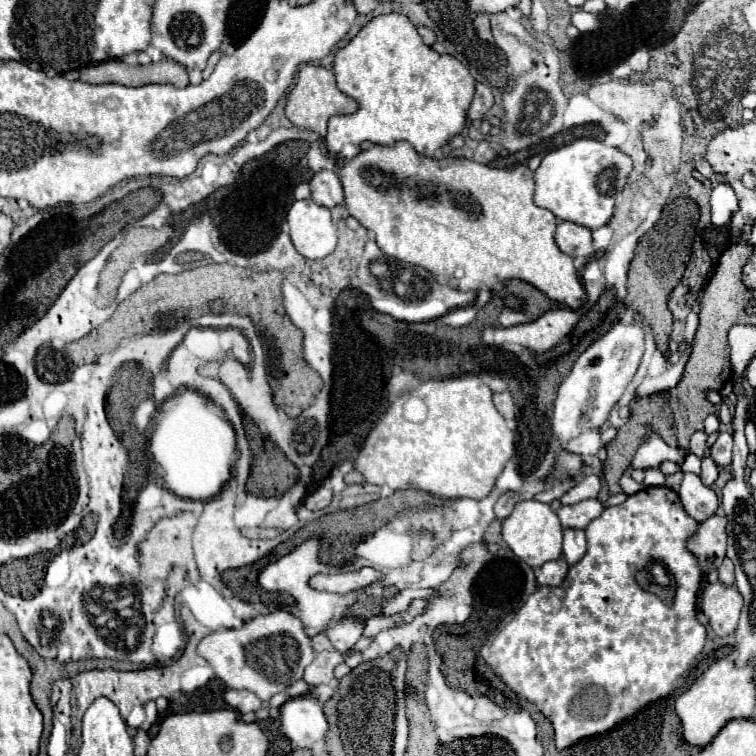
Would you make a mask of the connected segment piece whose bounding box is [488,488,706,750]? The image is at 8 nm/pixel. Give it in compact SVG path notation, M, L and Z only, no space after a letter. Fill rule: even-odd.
M646 488L646 490L640 490L632 496L628 496L626 502L618 504L618 506L608 506L604 508L604 512L590 522L590 526L586 528L586 538L588 538L588 550L584 554L582 560L578 560L574 566L570 566L564 582L556 588L550 588L550 586L538 586L536 592L532 592L526 600L526 604L516 612L516 616L512 618L512 622L496 636L496 640L490 644L490 658L488 658L488 666L502 678L502 682L512 688L518 696L530 700L554 726L554 732L556 732L556 748L558 750L564 750L572 744L576 744L580 738L588 738L588 736L594 736L594 734L602 734L606 730L610 730L612 726L616 726L620 720L632 716L636 710L640 710L642 706L658 700L658 698L664 698L668 696L672 690L674 690L674 682L694 664L696 656L702 652L702 646L704 646L704 640L706 640L706 630L704 626L694 618L696 614L696 596L698 596L698 588L700 588L700 582L702 582L702 572L700 572L700 566L696 564L696 558L686 550L686 544L684 540L698 528L698 522L694 518L690 518L686 512L684 512L684 506L678 498L676 492L668 490L668 488ZM652 566L652 576L654 576L654 582L662 584L662 586L668 586L670 584L670 578L664 570L664 566L668 570L668 574L672 576L672 582L674 582L674 598L672 598L672 604L666 604L664 600L660 600L656 594L650 594L646 590L642 590L636 582L636 576L640 570Z

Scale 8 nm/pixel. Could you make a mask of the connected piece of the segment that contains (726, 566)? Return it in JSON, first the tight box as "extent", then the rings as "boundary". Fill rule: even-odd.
{"extent":[718,558,734,586],"boundary":[[[724,558],[722,566],[718,568],[718,576],[720,576],[720,582],[724,586],[732,586],[734,584],[734,564],[732,564],[732,560]]]}

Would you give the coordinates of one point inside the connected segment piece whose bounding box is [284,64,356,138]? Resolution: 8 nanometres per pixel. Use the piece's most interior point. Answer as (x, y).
(314, 98)

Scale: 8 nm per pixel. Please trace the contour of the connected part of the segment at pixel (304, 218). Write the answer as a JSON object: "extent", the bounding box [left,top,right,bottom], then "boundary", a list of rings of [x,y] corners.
{"extent":[286,200,336,260],"boundary":[[[296,200],[288,210],[286,222],[296,250],[310,260],[320,260],[336,248],[336,226],[330,210],[314,200]]]}

